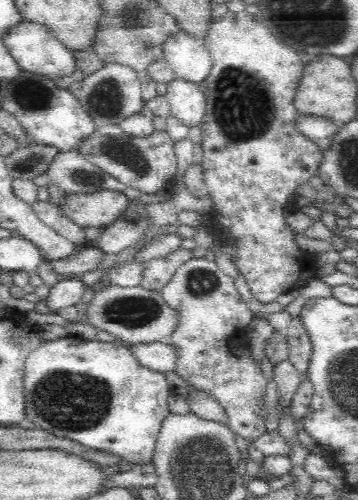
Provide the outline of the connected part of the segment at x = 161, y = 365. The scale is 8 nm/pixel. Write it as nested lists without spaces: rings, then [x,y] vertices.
[[[168,340],[153,342],[153,344],[131,345],[129,348],[137,357],[137,361],[151,371],[163,374],[177,372],[179,349],[175,349]]]

